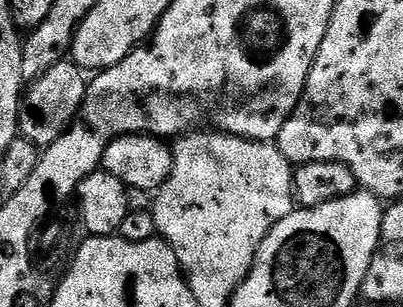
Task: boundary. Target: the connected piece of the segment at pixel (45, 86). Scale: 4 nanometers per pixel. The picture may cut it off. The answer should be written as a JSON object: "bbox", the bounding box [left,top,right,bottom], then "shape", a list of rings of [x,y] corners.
{"bbox":[19,59,87,147],"shape":[[[66,59],[55,63],[39,80],[32,82],[24,90],[19,118],[20,136],[26,137],[31,143],[44,147],[55,143],[66,133],[77,118],[77,112],[85,98],[87,77],[83,70]]]}

